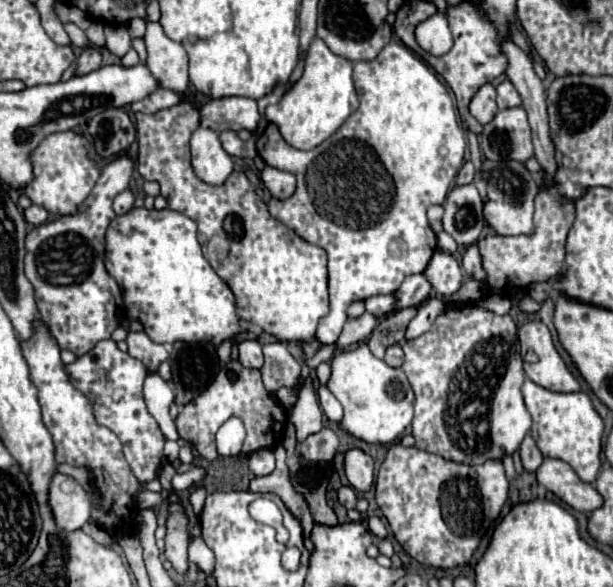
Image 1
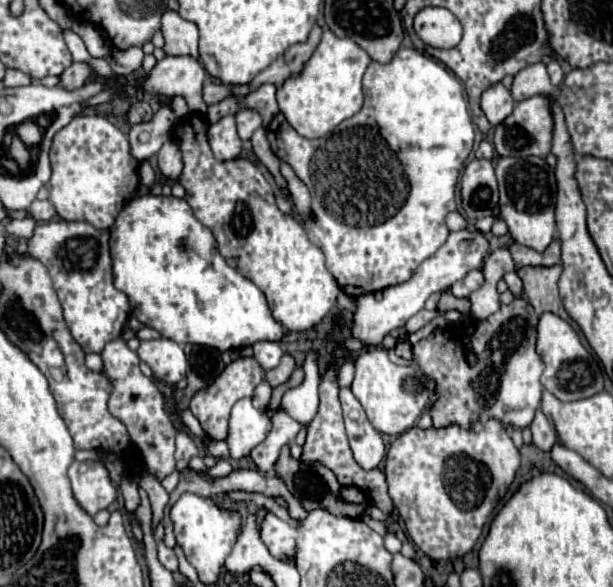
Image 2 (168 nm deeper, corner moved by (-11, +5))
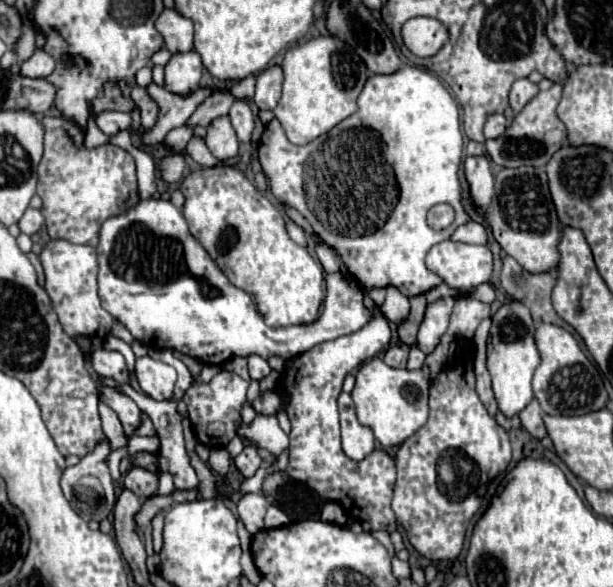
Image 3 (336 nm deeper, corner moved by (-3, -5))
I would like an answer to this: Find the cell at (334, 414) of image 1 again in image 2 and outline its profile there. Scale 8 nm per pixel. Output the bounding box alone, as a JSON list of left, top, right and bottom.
[339,388,385,470]

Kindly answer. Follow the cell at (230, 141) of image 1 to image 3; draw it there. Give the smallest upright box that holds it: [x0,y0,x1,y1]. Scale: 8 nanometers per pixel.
[229,102,255,142]

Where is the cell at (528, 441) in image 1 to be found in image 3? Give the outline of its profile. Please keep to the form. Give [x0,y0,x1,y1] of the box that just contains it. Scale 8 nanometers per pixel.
[519,398,547,438]

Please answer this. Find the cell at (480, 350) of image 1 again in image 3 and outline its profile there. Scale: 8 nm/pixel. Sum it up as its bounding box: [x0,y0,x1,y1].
[487,302,541,416]

